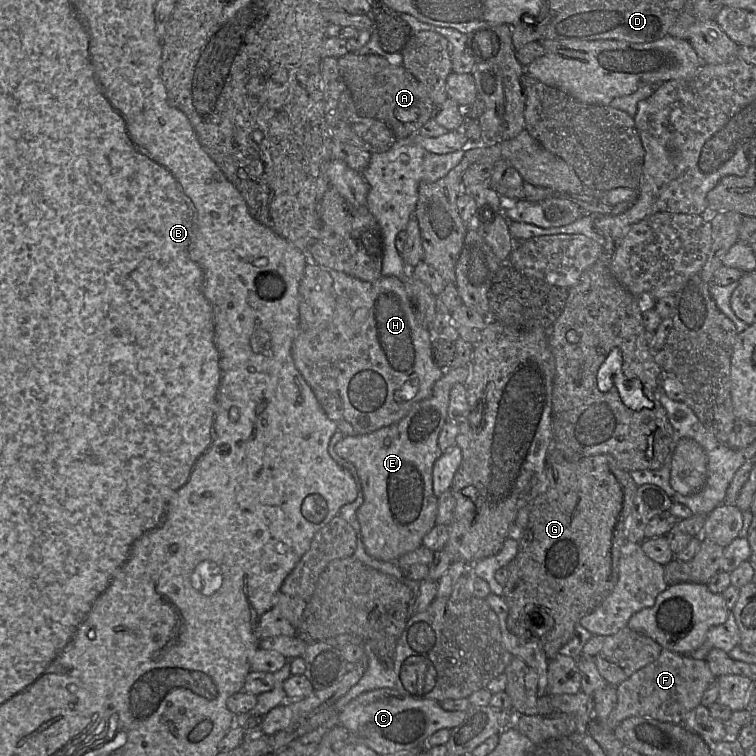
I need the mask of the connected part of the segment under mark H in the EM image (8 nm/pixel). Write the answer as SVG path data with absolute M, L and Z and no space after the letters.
M309 262L305 267L299 286L299 328L292 345L292 357L298 371L312 388L324 412L337 425L338 431L349 436L372 433L390 426L411 410L414 404L432 395L435 383L443 376L446 369L440 368L434 361L431 339L433 334L425 328L407 295L404 282L395 276L381 276L374 282L367 282L352 277L344 272Z

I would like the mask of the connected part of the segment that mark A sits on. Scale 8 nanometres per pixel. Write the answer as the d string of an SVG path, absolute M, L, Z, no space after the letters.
M348 52L337 60L357 112L363 117L383 121L397 139L414 136L433 118L436 106L426 88L401 64L392 64L379 55L357 52Z

